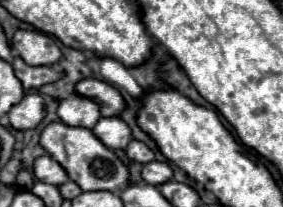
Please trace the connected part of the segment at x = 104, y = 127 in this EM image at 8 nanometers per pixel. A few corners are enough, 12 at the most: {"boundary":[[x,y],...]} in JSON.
{"boundary":[[101,118],[93,134],[111,150],[131,142],[131,128],[119,118]]}

